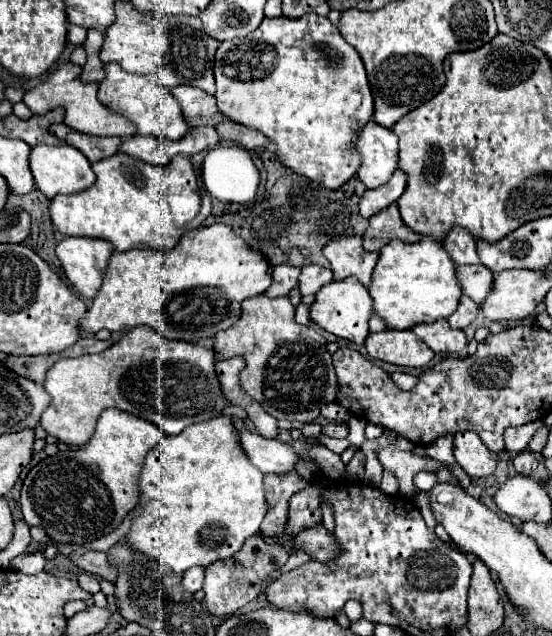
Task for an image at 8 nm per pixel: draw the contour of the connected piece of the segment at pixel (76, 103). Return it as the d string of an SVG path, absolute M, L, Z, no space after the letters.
M71 62L59 66L45 82L41 82L39 86L35 86L33 90L29 90L23 96L23 102L29 106L29 110L33 114L45 114L57 106L65 108L65 124L77 132L83 134L91 134L91 136L133 136L135 134L135 126L123 118L121 114L111 112L109 108L105 108L99 100L97 100L97 84L83 84L79 80L81 74L81 66L75 66Z

